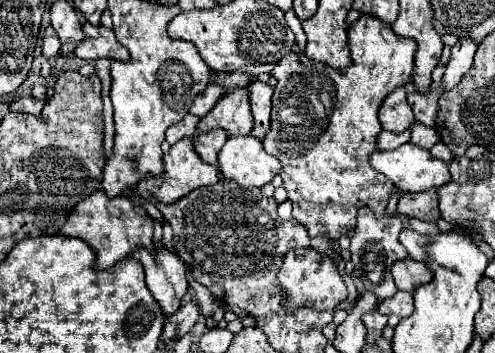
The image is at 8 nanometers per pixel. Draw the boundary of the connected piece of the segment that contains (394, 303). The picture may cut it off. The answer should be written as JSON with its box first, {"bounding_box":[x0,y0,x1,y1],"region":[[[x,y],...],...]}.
{"bounding_box":[378,291,414,317],"region":[[[398,291],[394,297],[384,299],[378,305],[378,311],[382,315],[390,315],[392,313],[392,315],[398,315],[398,317],[408,317],[414,311],[414,297],[412,297],[412,293]]]}

